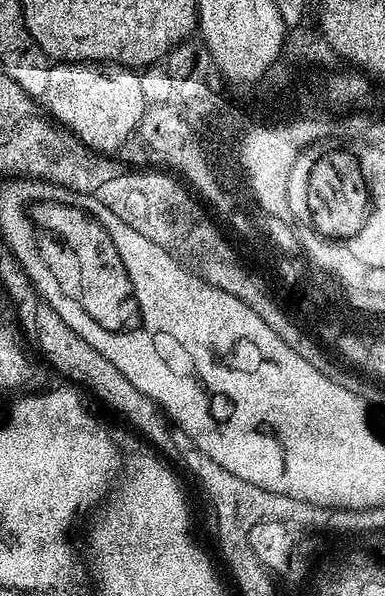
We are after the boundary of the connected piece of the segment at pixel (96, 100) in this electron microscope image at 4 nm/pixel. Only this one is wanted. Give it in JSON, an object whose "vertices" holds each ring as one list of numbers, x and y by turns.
{"vertices":[[57,62,54,63,53,69,46,74,46,88,43,95,43,102,45,102,46,106,50,108,48,111,51,113,52,119,56,121,56,123,66,127,69,129,73,135,78,136,83,143,88,146,88,148,93,149,94,152,100,152,102,154,117,154,117,151,120,150,121,147,124,146,125,143,128,142,129,139,134,139,135,133,140,129,141,119,143,118,143,114,145,113,147,103,144,98,143,89,140,86,140,75,136,71,133,70,109,70,113,72,104,72,104,67,94,66,89,62]]}

